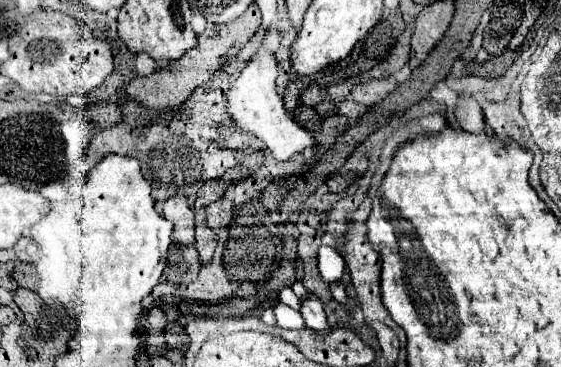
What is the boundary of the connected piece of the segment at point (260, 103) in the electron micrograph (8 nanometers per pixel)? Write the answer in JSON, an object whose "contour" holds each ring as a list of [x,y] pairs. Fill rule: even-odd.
{"contour":[[[265,31],[263,41],[257,49],[257,53],[253,55],[251,63],[241,71],[239,79],[233,83],[231,91],[227,93],[229,97],[229,113],[235,119],[235,123],[253,133],[255,137],[259,137],[265,147],[273,153],[273,157],[277,161],[287,161],[291,159],[295,153],[301,153],[305,147],[313,147],[315,141],[311,137],[311,133],[307,133],[303,127],[299,127],[289,115],[281,113],[283,101],[275,91],[275,79],[277,79],[277,63],[273,59],[273,53],[277,51],[281,43],[281,33],[279,31]]]}

